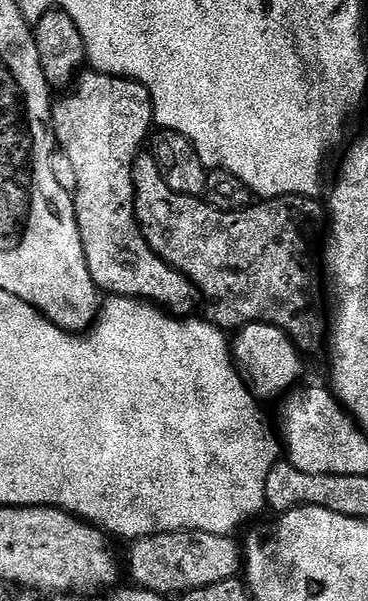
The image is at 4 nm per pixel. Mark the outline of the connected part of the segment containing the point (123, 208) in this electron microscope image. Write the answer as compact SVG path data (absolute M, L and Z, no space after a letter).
M94 70L84 71L74 84L75 89L68 96L63 96L60 100L58 97L54 101L50 125L58 147L65 154L69 154L69 162L73 162L77 174L77 186L73 193L75 217L89 274L100 293L145 294L148 301L154 302L171 315L180 318L190 317L194 313L191 311L197 308L197 293L192 288L190 280L175 268L168 266L152 250L143 236L143 231L139 229L138 222L135 221L133 164L136 156L144 151L153 128L149 90L136 80L124 80L122 76L107 76L104 72Z

